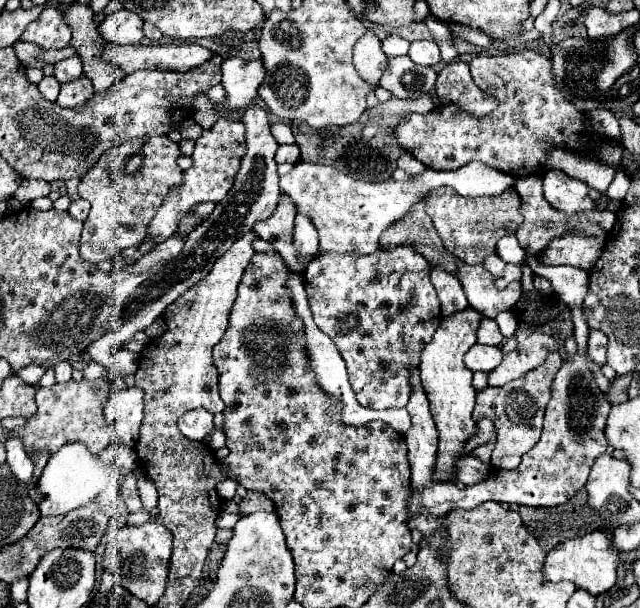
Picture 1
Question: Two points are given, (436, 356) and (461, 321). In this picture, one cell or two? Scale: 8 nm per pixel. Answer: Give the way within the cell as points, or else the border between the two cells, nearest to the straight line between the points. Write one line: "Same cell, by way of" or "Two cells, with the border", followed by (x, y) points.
Same cell, by way of (448, 339)

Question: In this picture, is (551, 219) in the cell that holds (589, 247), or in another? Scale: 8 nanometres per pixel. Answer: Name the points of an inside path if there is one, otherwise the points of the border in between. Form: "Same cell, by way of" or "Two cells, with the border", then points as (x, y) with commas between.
Two cells, with the border (536, 257), (553, 239), (561, 238), (567, 233), (591, 236), (592, 238), (605, 241)

